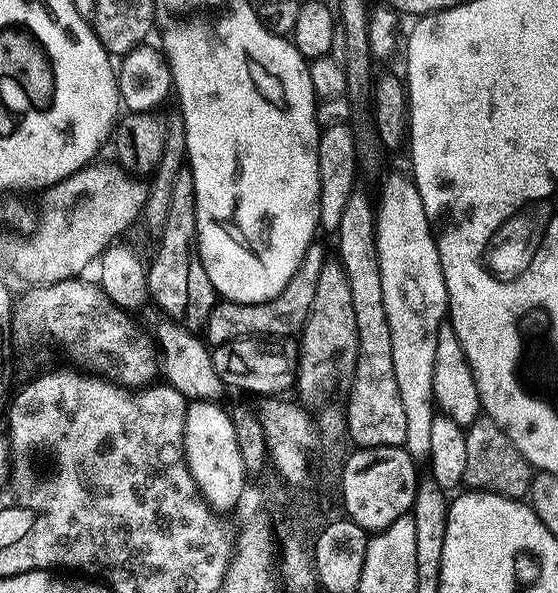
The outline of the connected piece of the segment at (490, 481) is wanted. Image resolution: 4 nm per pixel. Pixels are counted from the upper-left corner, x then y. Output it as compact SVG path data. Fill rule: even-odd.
M479 418L466 428L466 453L462 484L476 492L491 492L507 496L509 500L522 500L529 493L532 466L516 450L514 443L504 434L502 427L489 418Z

